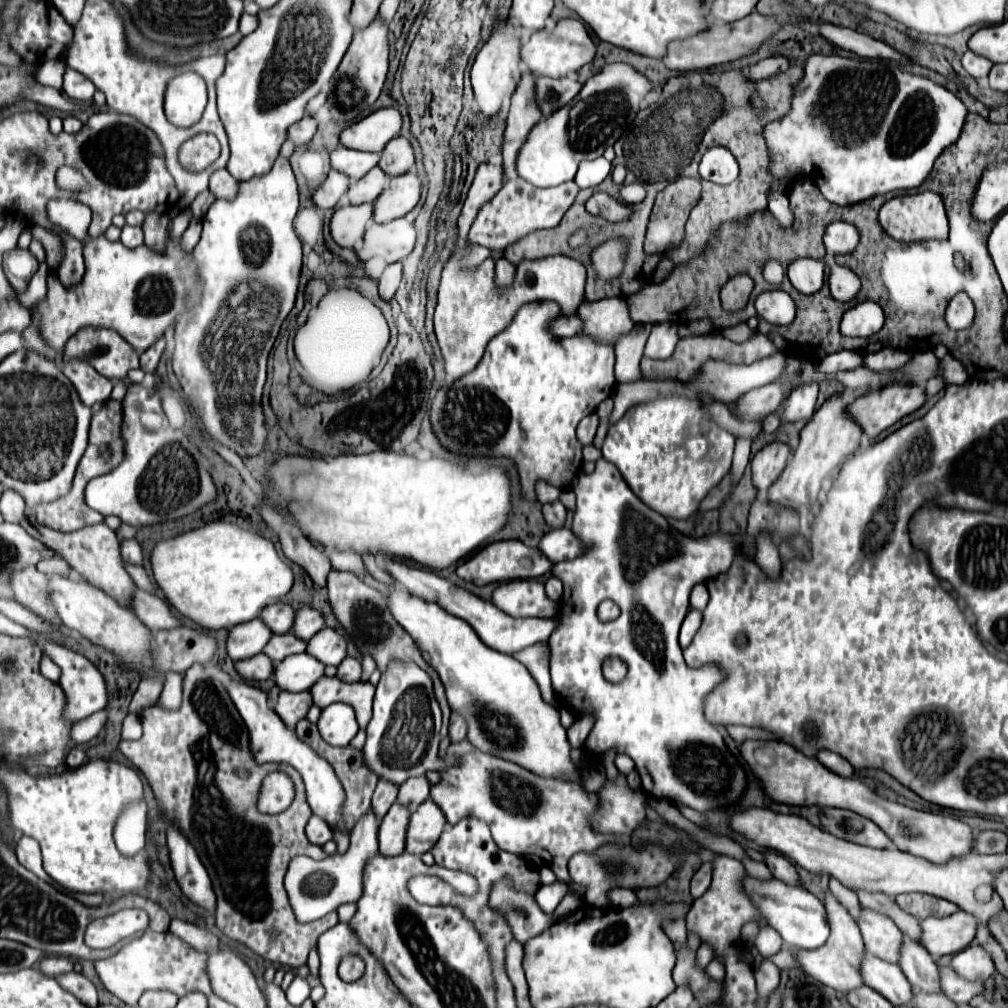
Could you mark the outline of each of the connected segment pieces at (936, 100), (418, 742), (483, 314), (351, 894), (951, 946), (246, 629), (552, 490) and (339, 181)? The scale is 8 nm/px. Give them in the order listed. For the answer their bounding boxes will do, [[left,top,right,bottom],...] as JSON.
[[764,53,968,205],[362,661,442,785],[434,253,586,379],[284,809,380,923],[918,911,976,959],[226,619,272,661],[536,480,561,503],[314,169,350,209]]

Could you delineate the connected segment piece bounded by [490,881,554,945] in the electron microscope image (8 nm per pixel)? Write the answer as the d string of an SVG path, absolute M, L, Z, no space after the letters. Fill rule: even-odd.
M506 881L494 887L494 893L490 895L490 905L506 913L506 919L512 925L514 937L522 945L526 945L528 939L546 931L554 923L552 915L546 915L538 909L534 897L528 897L518 891L514 893L514 889Z

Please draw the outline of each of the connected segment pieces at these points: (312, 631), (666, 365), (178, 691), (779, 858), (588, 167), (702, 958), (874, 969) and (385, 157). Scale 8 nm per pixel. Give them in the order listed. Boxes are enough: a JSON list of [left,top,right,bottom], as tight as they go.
[[292,607,326,641],[642,335,778,379],[158,673,182,709],[764,851,800,885],[574,157,612,187],[698,943,714,967],[860,955,912,1007],[380,137,416,177]]

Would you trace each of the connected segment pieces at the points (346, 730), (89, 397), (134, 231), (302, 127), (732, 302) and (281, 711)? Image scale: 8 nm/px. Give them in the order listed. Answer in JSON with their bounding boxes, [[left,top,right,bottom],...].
[[318,703,358,747],[62,361,112,407],[120,225,144,247],[288,117,316,147],[722,273,754,311],[274,691,312,727]]

